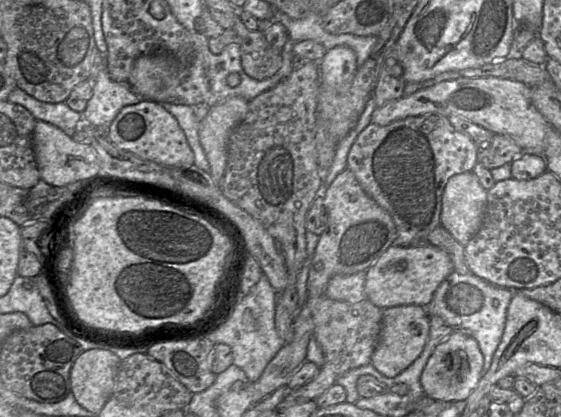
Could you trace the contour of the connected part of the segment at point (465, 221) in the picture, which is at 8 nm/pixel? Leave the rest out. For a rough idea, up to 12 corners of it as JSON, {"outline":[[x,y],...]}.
{"outline":[[473,171],[445,186],[441,226],[463,246],[483,224],[487,192]]}

